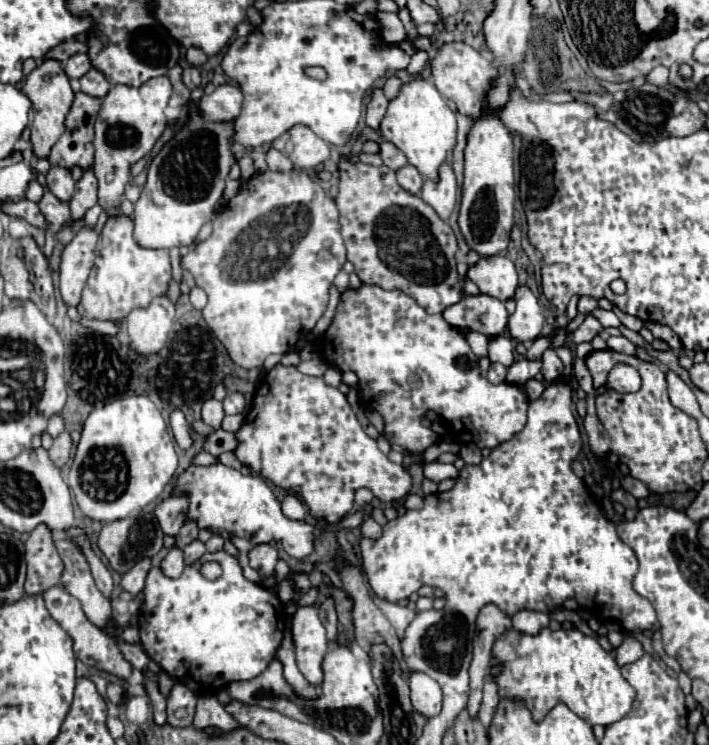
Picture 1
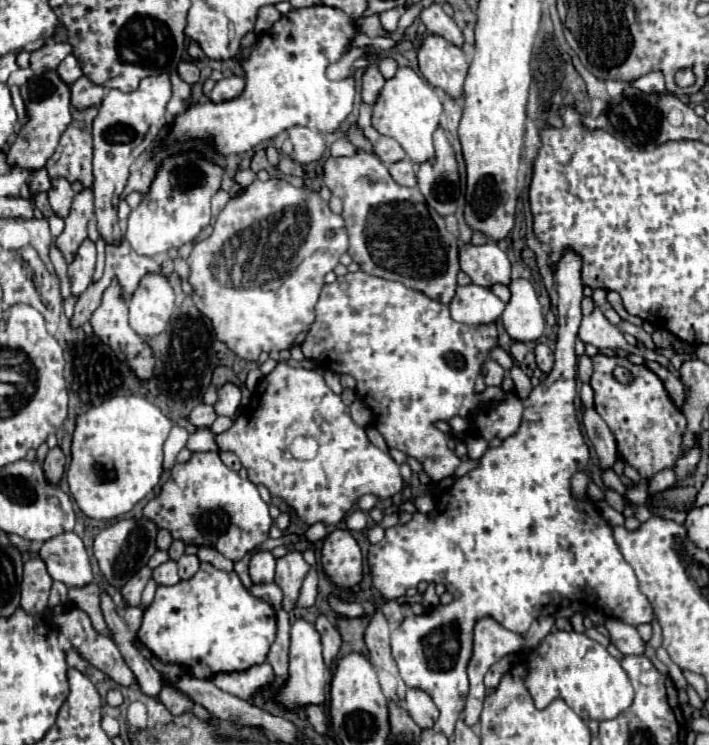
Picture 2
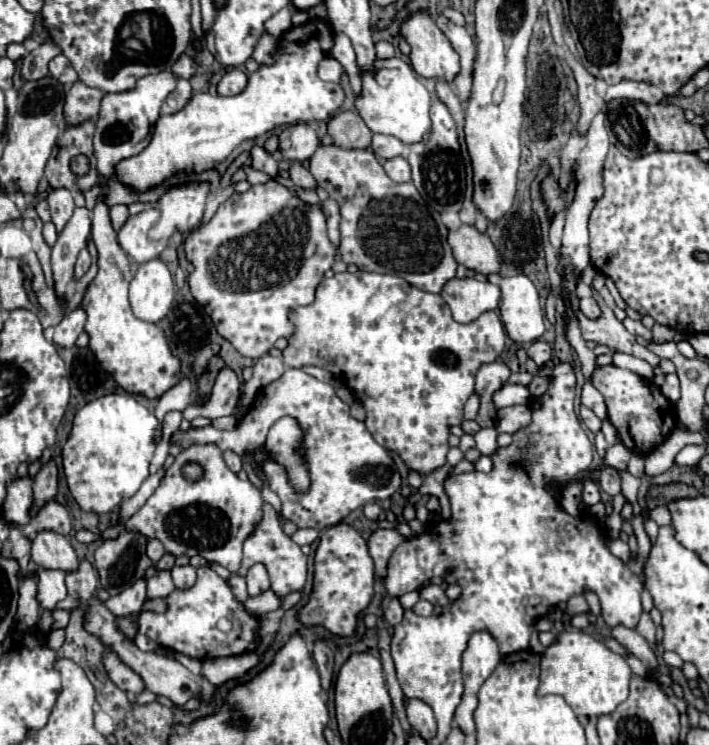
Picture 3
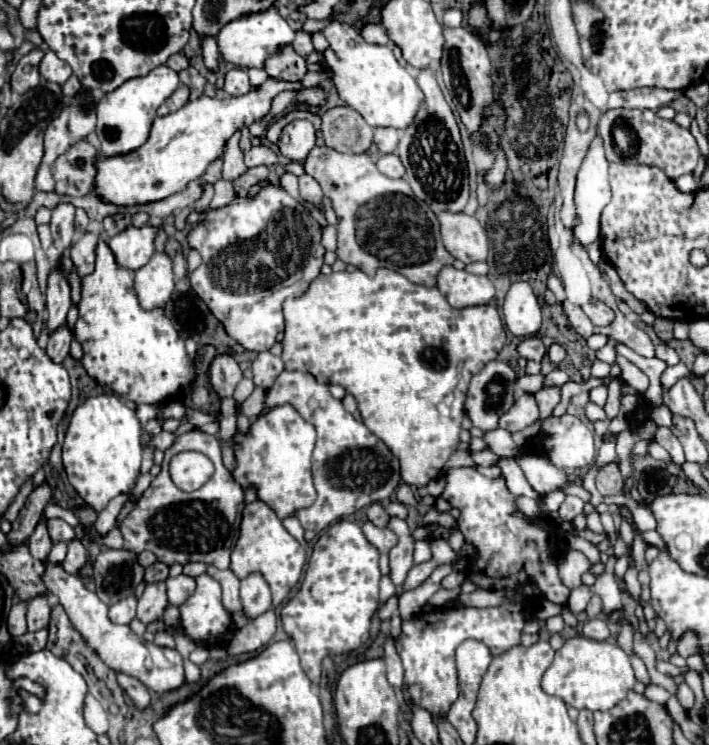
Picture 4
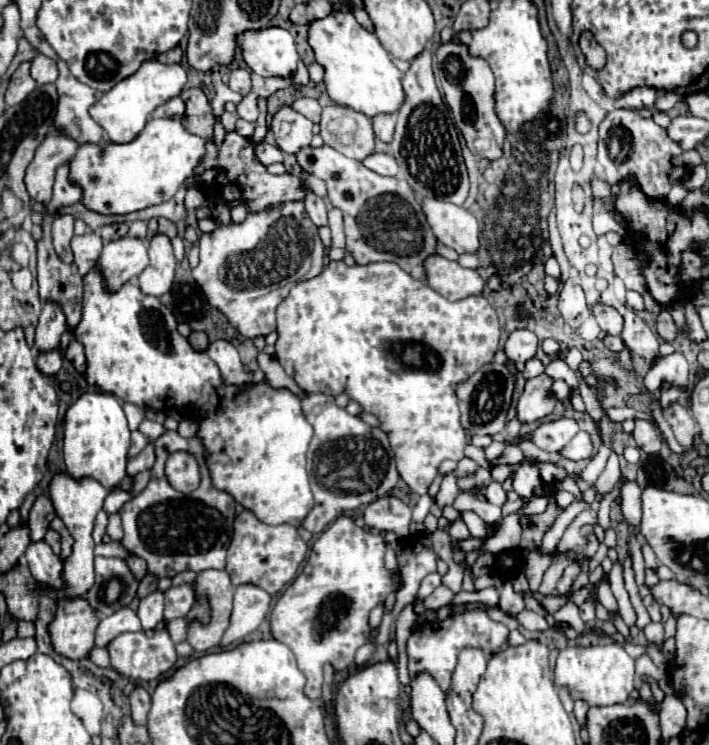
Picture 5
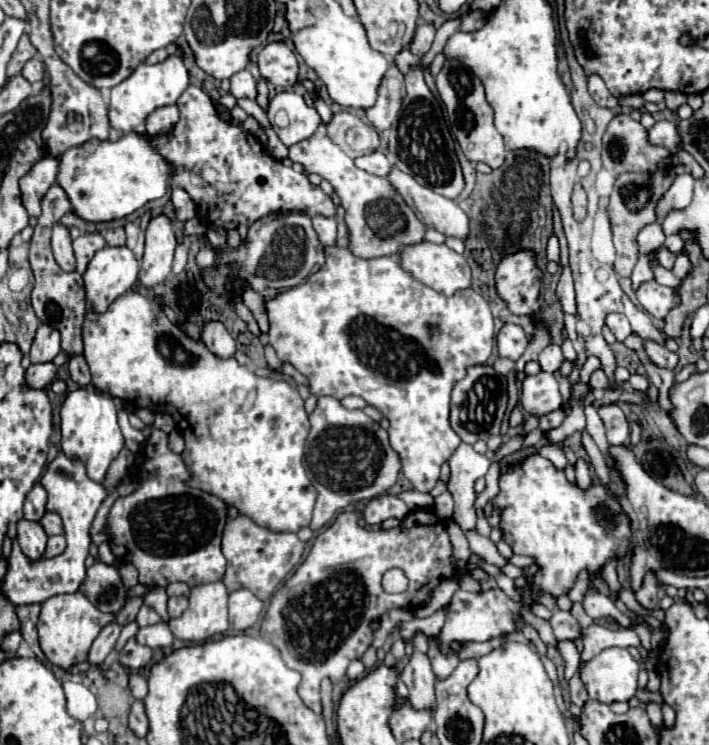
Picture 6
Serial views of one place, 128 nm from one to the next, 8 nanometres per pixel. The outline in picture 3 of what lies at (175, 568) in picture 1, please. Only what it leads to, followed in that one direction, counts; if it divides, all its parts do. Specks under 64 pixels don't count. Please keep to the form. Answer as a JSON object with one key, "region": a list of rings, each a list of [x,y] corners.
{"region":[[[156,572],[148,584],[146,584],[146,600],[152,598],[166,598],[176,586],[172,584],[172,576],[170,572]]]}

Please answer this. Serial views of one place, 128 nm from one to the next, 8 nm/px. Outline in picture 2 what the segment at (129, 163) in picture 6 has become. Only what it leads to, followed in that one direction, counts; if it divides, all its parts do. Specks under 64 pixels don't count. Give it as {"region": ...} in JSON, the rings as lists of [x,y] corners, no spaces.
{"region":[[[312,6],[312,8],[300,8],[292,10],[290,14],[284,14],[264,36],[260,38],[250,54],[248,60],[242,62],[244,66],[244,78],[246,78],[246,88],[240,96],[228,102],[220,102],[214,106],[214,124],[206,124],[206,102],[192,104],[186,108],[182,114],[178,114],[172,120],[172,126],[168,126],[168,142],[184,142],[188,138],[196,140],[210,140],[210,146],[218,154],[242,154],[252,150],[264,140],[270,140],[278,136],[282,130],[292,128],[292,126],[308,126],[312,130],[320,132],[332,132],[338,130],[340,124],[348,118],[354,106],[354,78],[346,78],[342,82],[330,82],[326,78],[326,66],[330,62],[336,62],[340,56],[344,56],[346,46],[352,42],[352,36],[356,32],[356,24],[344,16],[344,12],[330,8],[330,6]]]}

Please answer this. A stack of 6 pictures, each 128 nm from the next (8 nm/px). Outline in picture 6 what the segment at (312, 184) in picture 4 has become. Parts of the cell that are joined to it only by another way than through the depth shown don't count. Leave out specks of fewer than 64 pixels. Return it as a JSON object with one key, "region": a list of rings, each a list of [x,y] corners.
{"region":[[[314,216],[312,224],[314,224],[314,230],[316,230],[316,234],[318,234],[318,238],[324,246],[334,246],[336,244],[336,238],[338,238],[336,220],[324,218],[324,216]]]}

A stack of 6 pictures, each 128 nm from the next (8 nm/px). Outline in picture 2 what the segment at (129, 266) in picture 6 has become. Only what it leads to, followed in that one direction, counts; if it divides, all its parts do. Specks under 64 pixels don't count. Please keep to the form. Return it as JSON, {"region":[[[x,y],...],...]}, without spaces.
{"region":[[[184,152],[172,158],[166,158],[162,162],[162,168],[158,170],[150,192],[144,196],[144,200],[140,202],[138,208],[134,208],[128,216],[128,228],[124,238],[128,240],[128,244],[142,256],[158,256],[168,252],[174,246],[182,246],[192,242],[202,228],[206,228],[210,224],[210,198],[220,190],[220,182],[222,182],[222,174],[224,170],[212,162],[208,162],[202,154],[198,152]]]}

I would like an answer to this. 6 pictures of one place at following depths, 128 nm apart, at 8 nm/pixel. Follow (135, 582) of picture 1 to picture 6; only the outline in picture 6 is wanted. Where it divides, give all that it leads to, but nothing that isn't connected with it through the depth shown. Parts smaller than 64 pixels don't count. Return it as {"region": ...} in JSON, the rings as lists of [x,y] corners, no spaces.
{"region":[[[114,622],[114,624],[108,624],[108,626],[100,632],[100,636],[94,640],[94,644],[92,644],[90,652],[88,652],[88,662],[90,662],[90,664],[100,666],[100,664],[106,660],[106,656],[114,650],[114,644],[116,644],[116,640],[118,640],[118,636],[120,636],[120,630],[122,630],[122,626],[118,626],[118,624]]]}

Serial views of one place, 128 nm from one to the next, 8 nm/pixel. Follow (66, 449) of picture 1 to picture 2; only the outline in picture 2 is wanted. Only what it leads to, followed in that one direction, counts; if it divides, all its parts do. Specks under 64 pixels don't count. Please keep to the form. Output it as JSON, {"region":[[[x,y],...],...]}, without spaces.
{"region":[[[58,446],[48,452],[48,456],[46,456],[44,464],[42,464],[42,470],[44,470],[46,480],[50,484],[58,484],[60,482],[60,478],[64,474],[64,454],[62,454],[62,450]]]}

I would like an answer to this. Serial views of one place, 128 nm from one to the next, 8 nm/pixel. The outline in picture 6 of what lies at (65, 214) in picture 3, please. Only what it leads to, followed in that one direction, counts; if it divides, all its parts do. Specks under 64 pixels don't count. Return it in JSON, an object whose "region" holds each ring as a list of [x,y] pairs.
{"region":[[[56,224],[56,228],[52,230],[52,250],[54,250],[54,258],[58,266],[64,272],[72,272],[76,266],[74,252],[72,252],[72,240],[70,240],[68,228],[64,228],[62,224]]]}

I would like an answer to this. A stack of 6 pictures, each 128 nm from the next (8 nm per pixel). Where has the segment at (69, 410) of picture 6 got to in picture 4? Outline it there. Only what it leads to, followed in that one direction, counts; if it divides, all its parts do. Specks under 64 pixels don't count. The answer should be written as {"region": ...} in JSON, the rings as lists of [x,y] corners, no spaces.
{"region":[[[100,394],[100,396],[88,398],[84,404],[80,404],[74,410],[66,430],[66,442],[62,446],[62,463],[70,484],[86,500],[86,504],[96,508],[98,512],[106,508],[106,504],[120,492],[130,492],[134,488],[140,474],[140,462],[142,462],[140,432],[142,432],[142,426],[136,420],[134,410],[128,408],[124,402],[120,402],[116,394]]]}

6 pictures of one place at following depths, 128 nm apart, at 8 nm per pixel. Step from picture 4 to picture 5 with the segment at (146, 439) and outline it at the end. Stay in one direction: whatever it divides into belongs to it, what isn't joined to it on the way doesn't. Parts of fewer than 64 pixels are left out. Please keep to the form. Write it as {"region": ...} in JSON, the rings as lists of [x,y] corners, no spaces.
{"region":[[[138,430],[132,432],[132,446],[130,446],[130,450],[128,450],[128,458],[134,458],[146,444],[148,444],[148,440],[146,440],[144,434],[140,434]]]}

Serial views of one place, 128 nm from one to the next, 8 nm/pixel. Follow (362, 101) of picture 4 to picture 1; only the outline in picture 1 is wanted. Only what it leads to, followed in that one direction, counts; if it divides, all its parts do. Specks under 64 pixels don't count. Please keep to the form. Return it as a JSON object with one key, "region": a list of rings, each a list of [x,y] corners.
{"region":[[[416,76],[402,84],[398,96],[388,102],[386,114],[380,122],[380,134],[396,144],[422,176],[436,180],[438,166],[448,158],[448,152],[456,144],[456,114],[448,108],[432,80]]]}

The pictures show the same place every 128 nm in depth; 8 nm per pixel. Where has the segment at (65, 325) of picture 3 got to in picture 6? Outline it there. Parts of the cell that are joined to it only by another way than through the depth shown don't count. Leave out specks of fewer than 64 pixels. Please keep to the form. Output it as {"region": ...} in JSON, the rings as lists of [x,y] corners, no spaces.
{"region":[[[48,362],[48,364],[32,364],[26,370],[24,380],[26,380],[26,384],[30,388],[42,390],[42,388],[46,388],[54,380],[54,376],[56,376],[56,366],[52,362]]]}

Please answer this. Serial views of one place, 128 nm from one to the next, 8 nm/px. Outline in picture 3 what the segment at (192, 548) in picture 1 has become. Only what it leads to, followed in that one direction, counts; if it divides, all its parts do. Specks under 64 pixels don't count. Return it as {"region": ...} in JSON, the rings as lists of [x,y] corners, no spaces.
{"region":[[[188,564],[188,566],[174,566],[170,570],[172,574],[172,580],[174,580],[174,586],[184,590],[184,588],[192,588],[194,582],[196,582],[196,570]]]}

